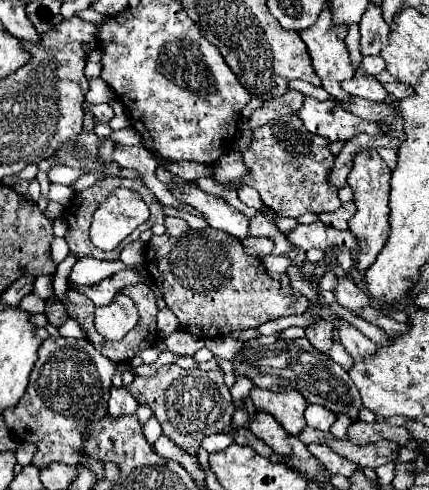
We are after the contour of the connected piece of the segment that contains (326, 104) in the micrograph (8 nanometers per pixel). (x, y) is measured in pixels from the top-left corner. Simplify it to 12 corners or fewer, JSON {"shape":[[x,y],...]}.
{"shape":[[306,97],[296,115],[310,133],[348,141],[362,131],[382,135],[374,121],[332,99]]}

